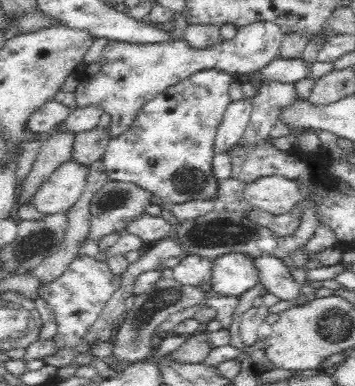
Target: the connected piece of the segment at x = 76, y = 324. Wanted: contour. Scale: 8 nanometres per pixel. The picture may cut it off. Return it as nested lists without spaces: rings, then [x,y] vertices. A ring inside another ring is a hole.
[[[81,253],[72,260],[60,277],[39,287],[39,295],[54,311],[57,321],[57,334],[55,335],[57,349],[74,347],[74,343],[82,339],[82,335],[88,331],[88,327],[94,323],[121,283],[121,276],[112,274],[105,260],[96,260]]]

